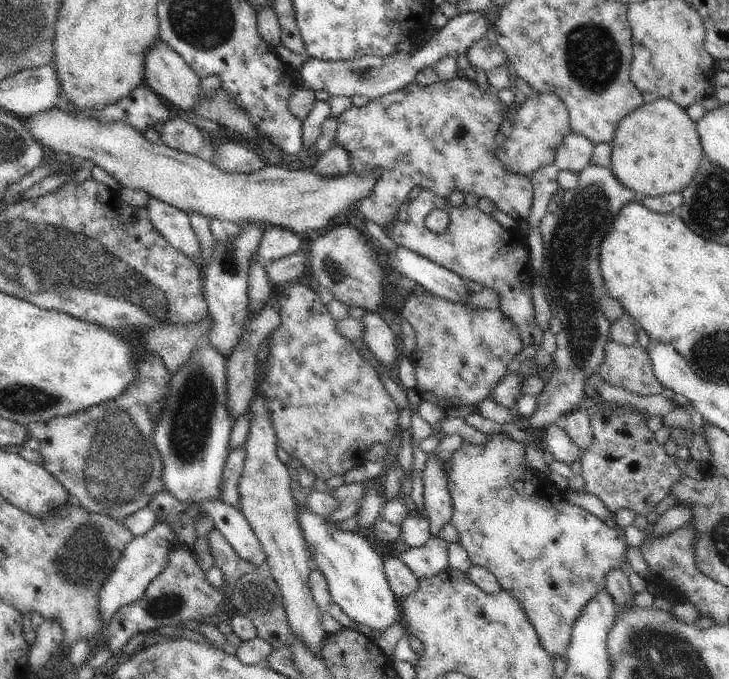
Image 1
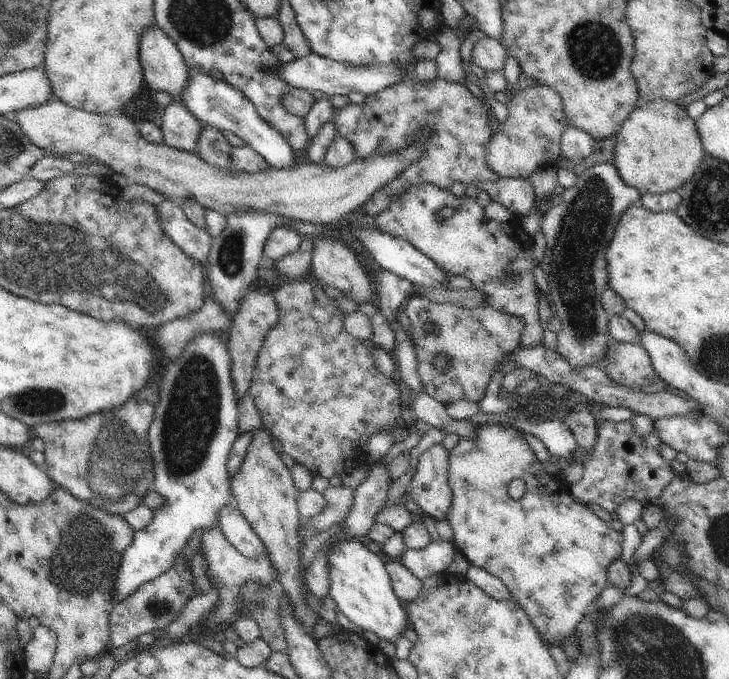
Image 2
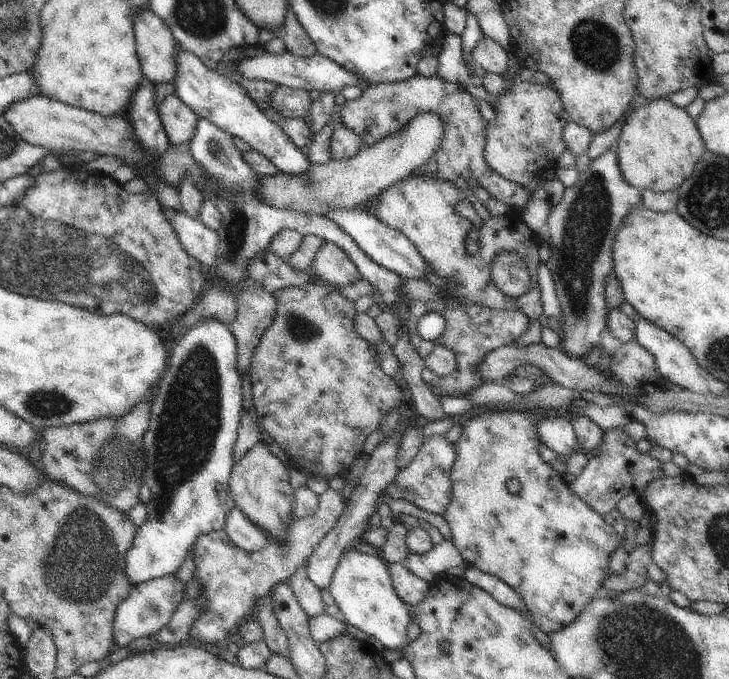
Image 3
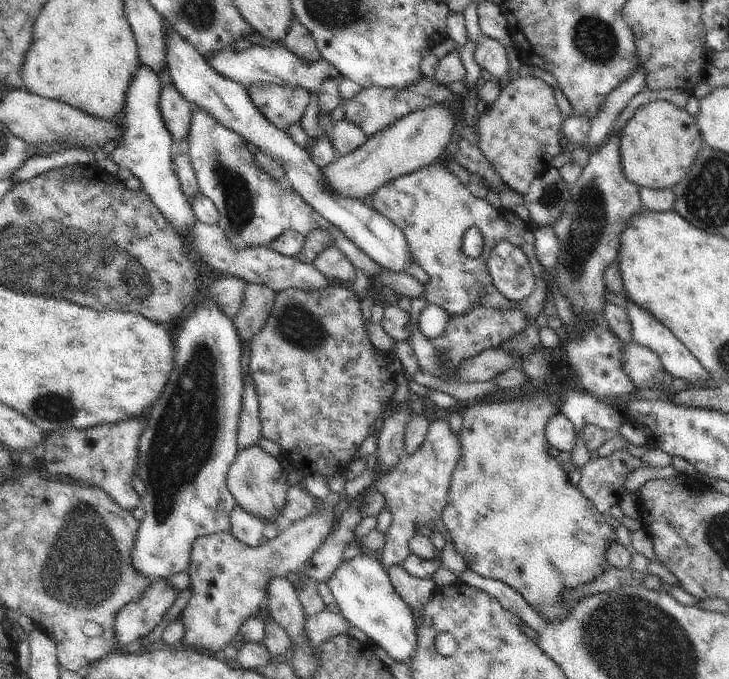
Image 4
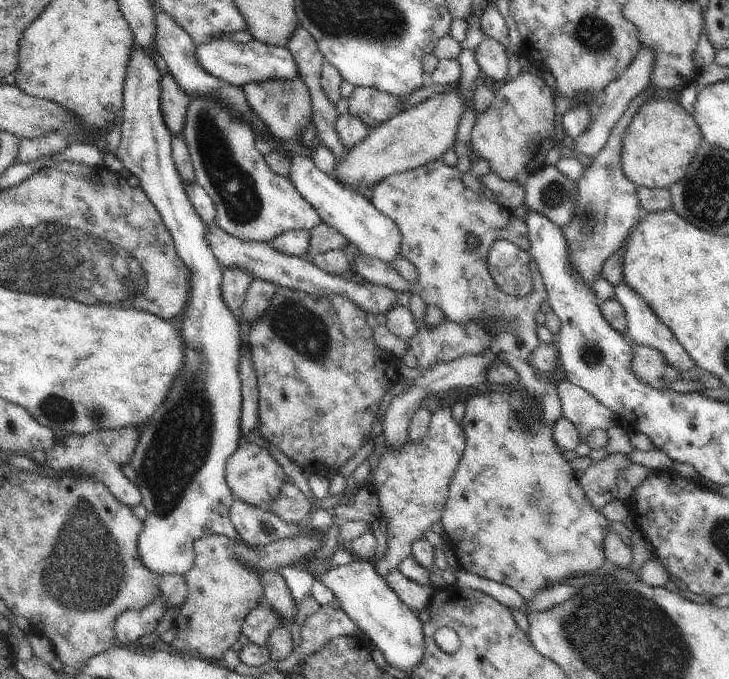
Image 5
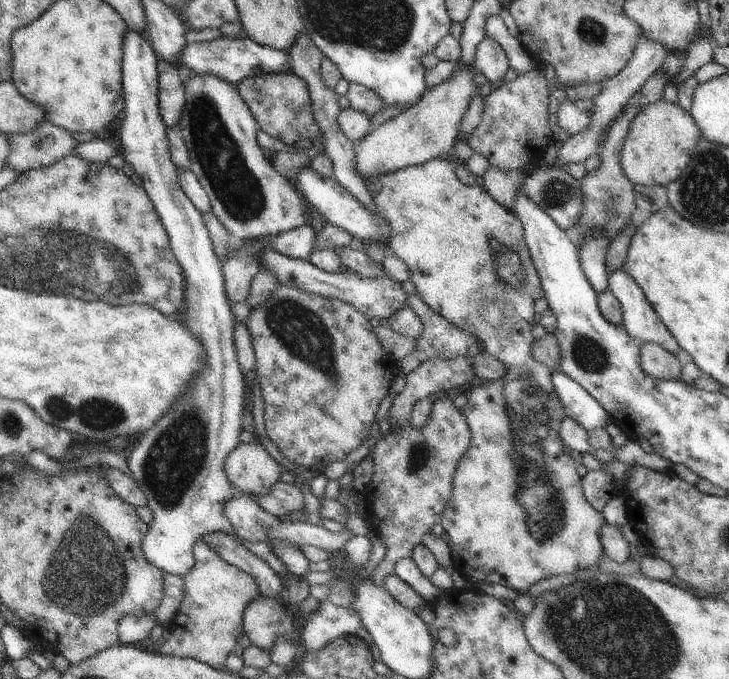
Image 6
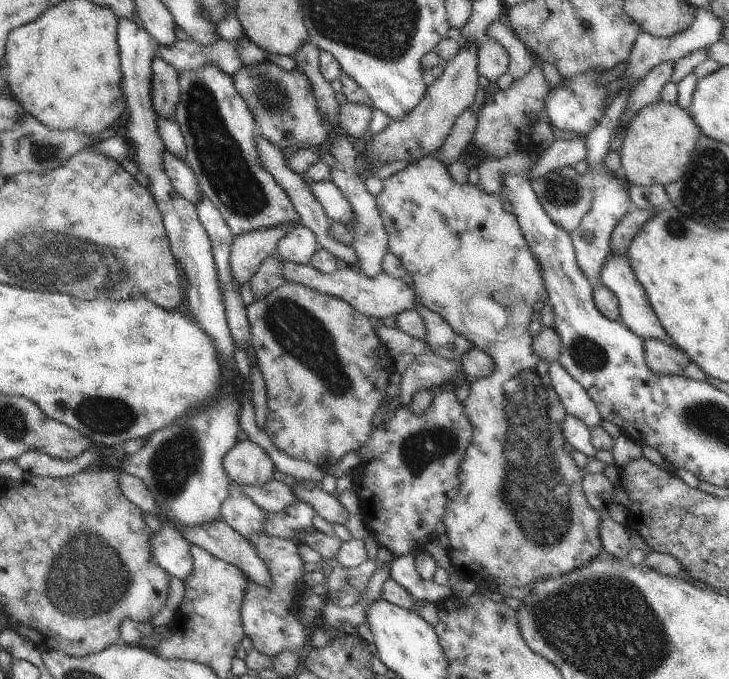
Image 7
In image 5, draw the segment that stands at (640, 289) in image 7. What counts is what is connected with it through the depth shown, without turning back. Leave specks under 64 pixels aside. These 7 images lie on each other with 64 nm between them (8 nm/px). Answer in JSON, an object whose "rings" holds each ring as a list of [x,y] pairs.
{"rings":[[[622,280],[618,286],[614,286],[614,294],[616,294],[616,301],[620,302],[624,307],[624,312],[626,313],[626,332],[628,334],[628,339],[636,345],[644,345],[650,348],[656,348],[659,350],[665,358],[665,362],[680,370],[686,372],[686,370],[692,370],[697,364],[690,358],[690,355],[678,340],[670,328],[666,326],[659,318],[656,316],[655,312],[642,300],[642,296],[638,296],[628,284],[626,280]]]}

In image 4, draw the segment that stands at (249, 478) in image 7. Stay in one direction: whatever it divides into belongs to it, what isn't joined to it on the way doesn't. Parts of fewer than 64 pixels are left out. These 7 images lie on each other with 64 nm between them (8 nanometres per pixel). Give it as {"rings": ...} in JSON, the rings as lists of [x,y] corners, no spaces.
{"rings":[[[258,444],[237,451],[227,474],[227,487],[235,502],[256,518],[270,522],[283,522],[283,510],[287,503],[289,472],[276,457],[265,452]]]}

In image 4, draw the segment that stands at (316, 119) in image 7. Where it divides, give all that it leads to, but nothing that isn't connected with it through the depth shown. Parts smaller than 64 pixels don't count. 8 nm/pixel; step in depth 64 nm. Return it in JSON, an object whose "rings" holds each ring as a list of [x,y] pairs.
{"rings":[[[256,84],[248,92],[260,112],[284,132],[291,124],[300,123],[310,104],[310,92],[302,87]]]}

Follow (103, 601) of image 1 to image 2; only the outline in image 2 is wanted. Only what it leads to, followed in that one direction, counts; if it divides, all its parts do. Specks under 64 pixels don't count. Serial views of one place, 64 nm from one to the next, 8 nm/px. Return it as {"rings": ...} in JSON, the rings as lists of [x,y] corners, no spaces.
{"rings":[[[220,330],[214,333],[204,333],[201,334],[197,340],[193,340],[189,345],[183,350],[178,360],[175,360],[172,364],[164,365],[163,367],[163,378],[161,386],[160,400],[156,403],[154,420],[151,424],[150,430],[148,431],[148,440],[150,443],[151,453],[155,462],[155,468],[150,470],[154,474],[153,490],[159,492],[166,499],[168,506],[163,510],[153,510],[154,518],[153,522],[149,524],[144,530],[138,531],[133,536],[133,541],[130,546],[126,548],[123,554],[123,559],[121,560],[120,566],[118,567],[117,575],[115,576],[115,581],[109,595],[114,605],[125,601],[127,597],[132,596],[137,589],[139,589],[143,584],[154,580],[157,576],[160,576],[163,572],[166,572],[167,568],[170,568],[171,564],[174,564],[176,557],[183,552],[186,548],[187,542],[191,539],[193,535],[193,530],[203,528],[208,530],[214,525],[217,526],[217,516],[218,512],[224,505],[232,504],[233,494],[230,492],[230,480],[228,478],[227,462],[229,459],[229,454],[231,448],[233,447],[234,441],[239,437],[238,433],[238,400],[235,395],[235,390],[233,387],[233,380],[231,377],[231,358],[228,352],[229,342],[224,341],[221,338]]]}

